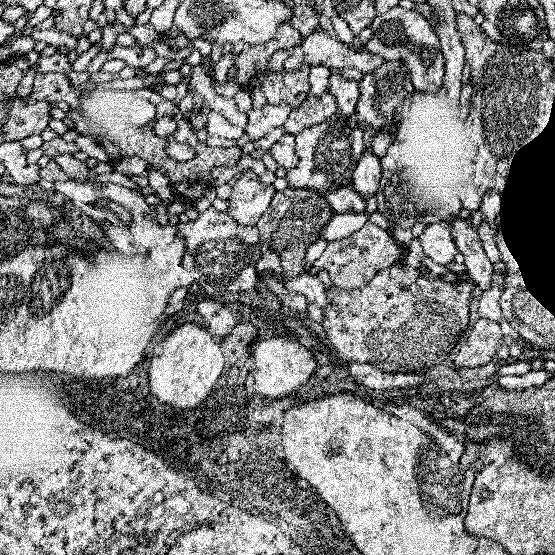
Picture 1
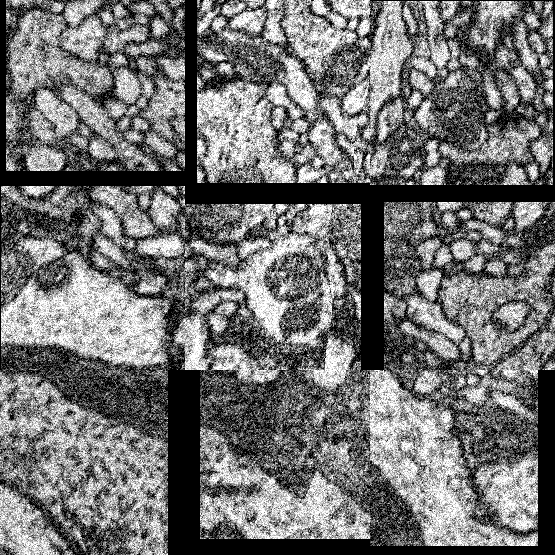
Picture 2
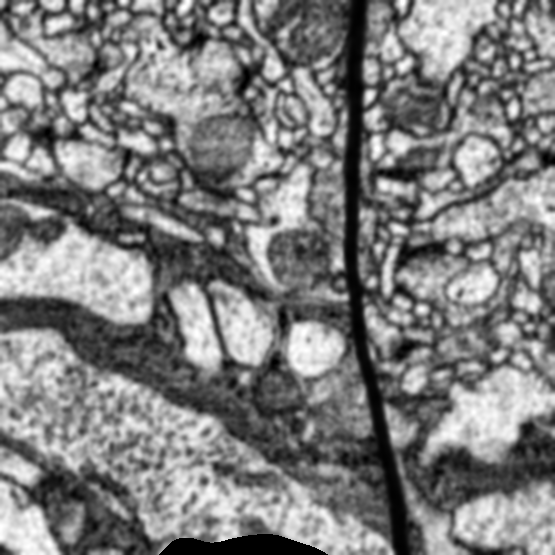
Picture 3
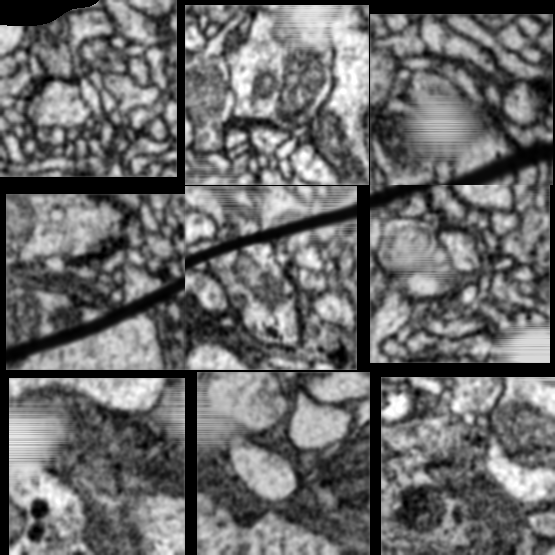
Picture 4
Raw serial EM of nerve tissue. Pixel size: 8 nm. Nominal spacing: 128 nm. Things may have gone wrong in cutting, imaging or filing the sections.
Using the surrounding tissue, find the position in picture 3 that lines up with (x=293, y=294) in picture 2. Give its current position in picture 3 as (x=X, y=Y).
(x=287, y=230)

